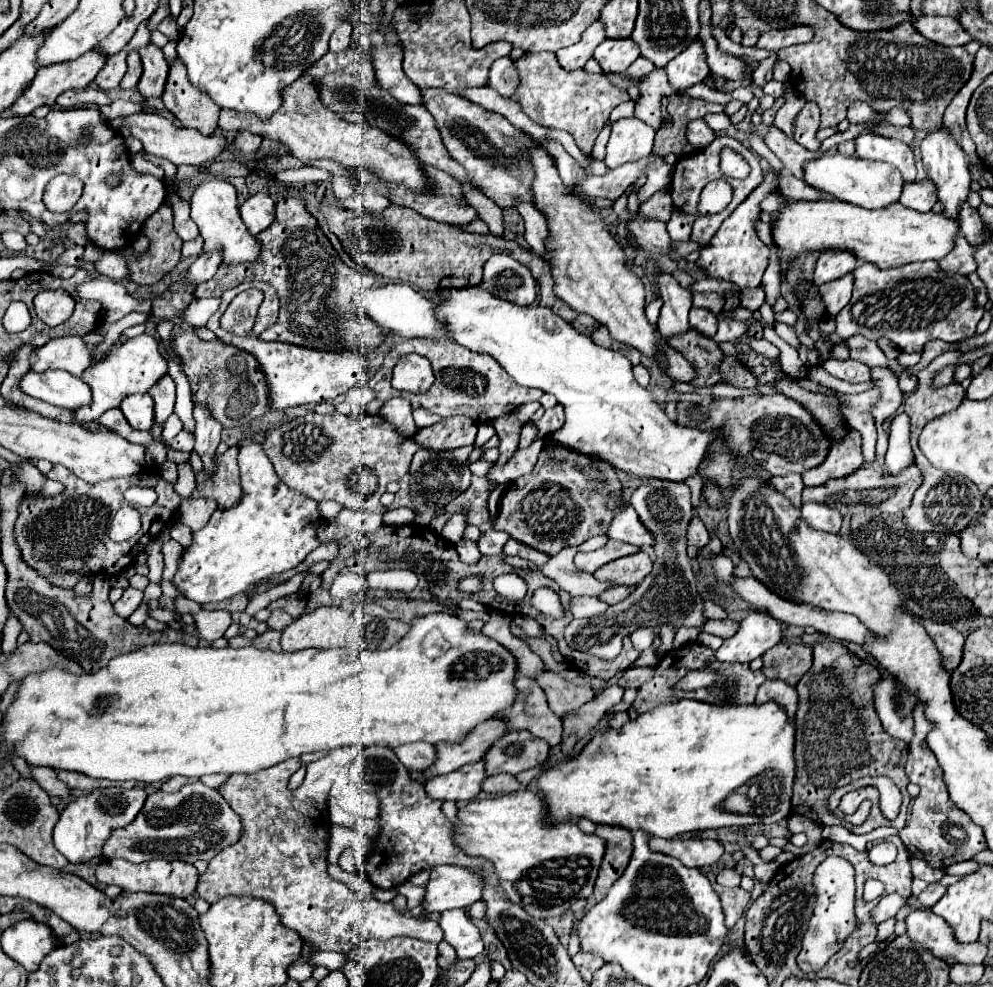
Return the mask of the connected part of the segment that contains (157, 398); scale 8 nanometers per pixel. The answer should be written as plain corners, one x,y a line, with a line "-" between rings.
165,375
163,379
159,379
159,383
155,383
155,387
151,387
149,395
155,401
155,423
165,425
167,417
173,413
175,407
175,383
169,375

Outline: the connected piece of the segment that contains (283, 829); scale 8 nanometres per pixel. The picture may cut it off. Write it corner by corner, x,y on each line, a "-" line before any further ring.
335,747
335,751
329,751
323,759
307,765
307,777
295,791
289,791
287,783
301,767
299,759
287,759
255,775
231,775
221,793
241,815
245,833
241,841
223,849
209,861
207,873
201,875
197,883
199,897
207,903
215,903
227,895
269,901
285,927
297,931
321,951
347,953
351,947
371,937
415,937
429,943
441,943
443,931
437,921
399,915
391,903
363,897
351,891
345,883
331,879
325,871
327,837
331,827
325,803
339,769
353,761
359,751
361,747

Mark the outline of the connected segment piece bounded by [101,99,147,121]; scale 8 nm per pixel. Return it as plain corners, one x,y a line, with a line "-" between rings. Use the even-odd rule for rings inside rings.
113,101
111,107
101,107
101,113
103,113
103,119
111,121
113,117
119,117
119,115
133,115
133,113
143,113
147,107
145,105
135,105
135,103
125,103
125,101

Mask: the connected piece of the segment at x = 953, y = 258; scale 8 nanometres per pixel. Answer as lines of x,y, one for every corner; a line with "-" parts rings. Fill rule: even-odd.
957,235
955,237
955,247
951,249
951,253
945,255
943,259
937,259
937,263
947,273
959,273
959,275
967,277
977,267
973,255
975,255
975,247
971,247
965,237

